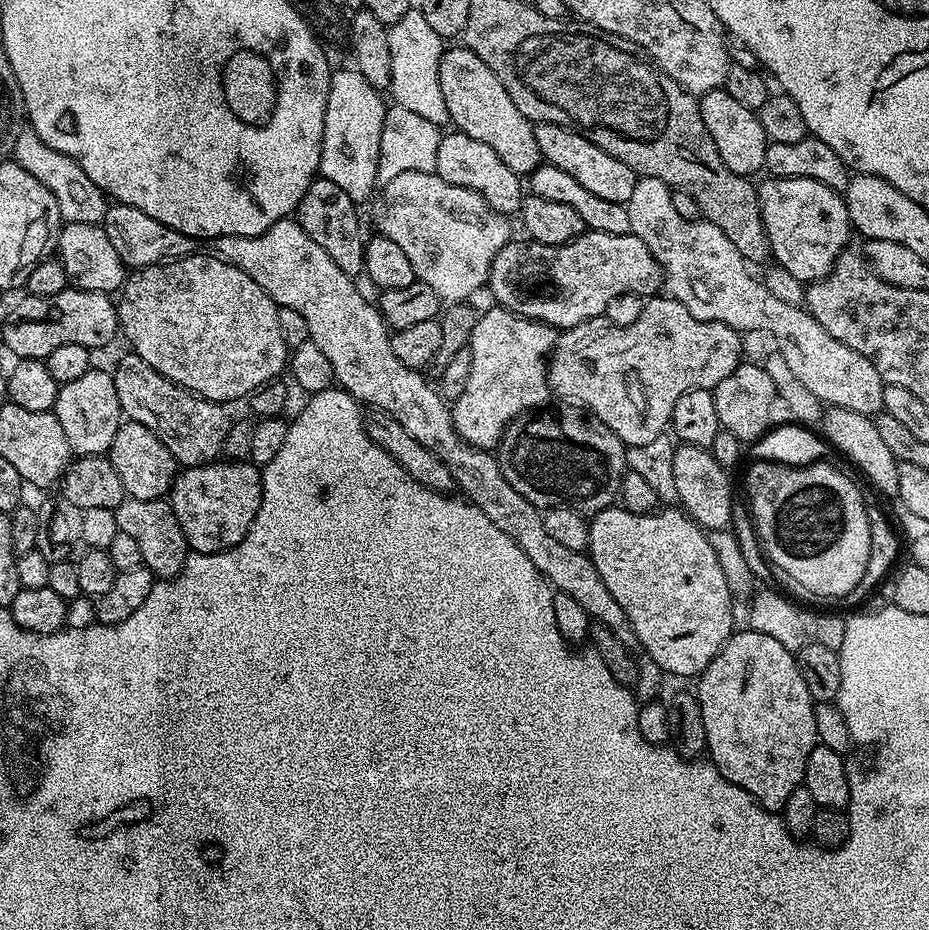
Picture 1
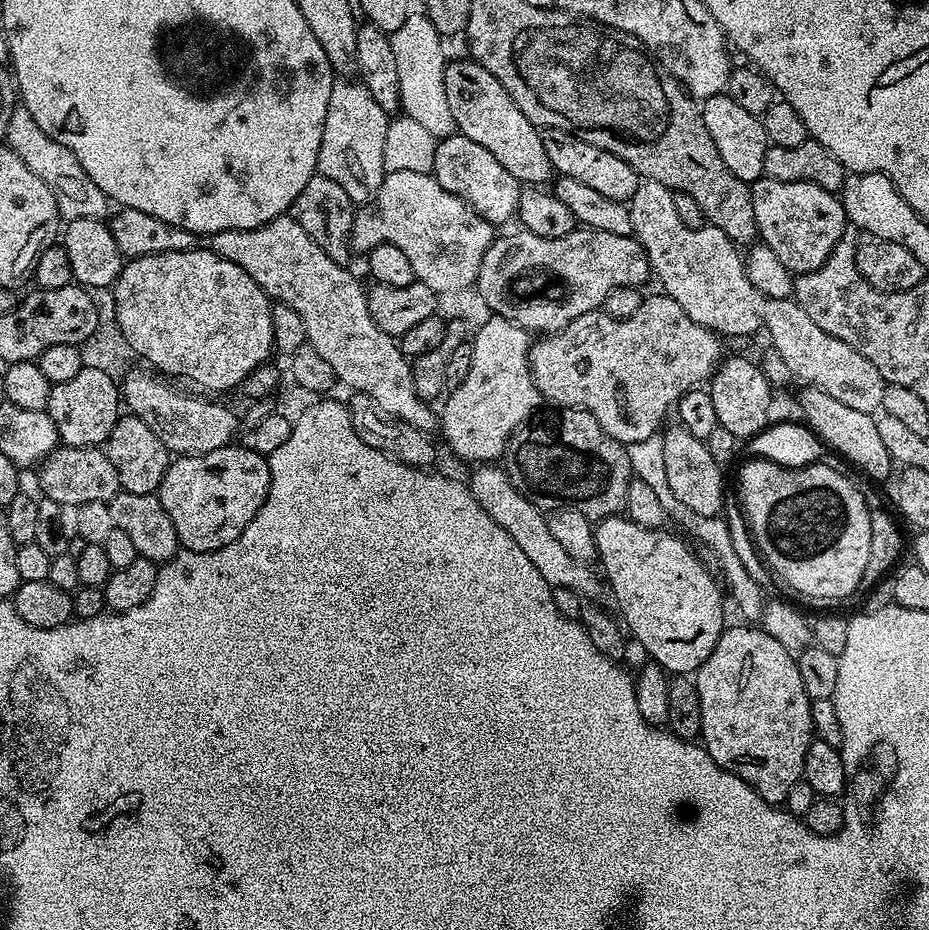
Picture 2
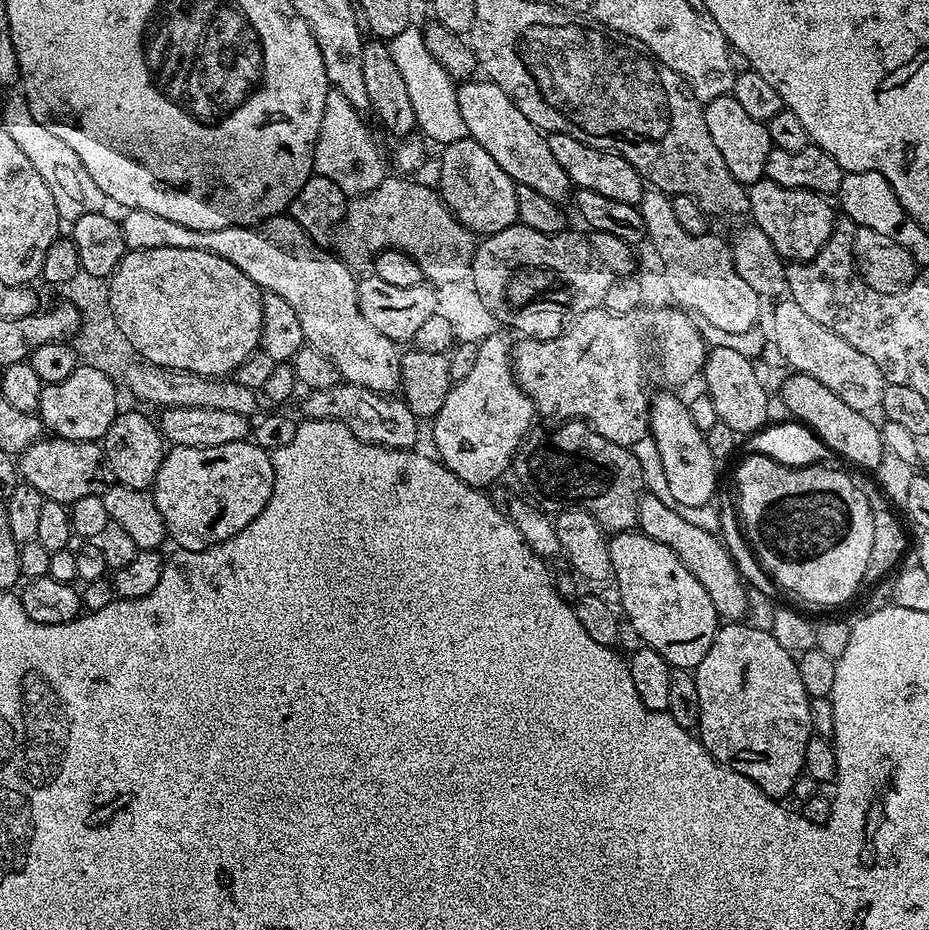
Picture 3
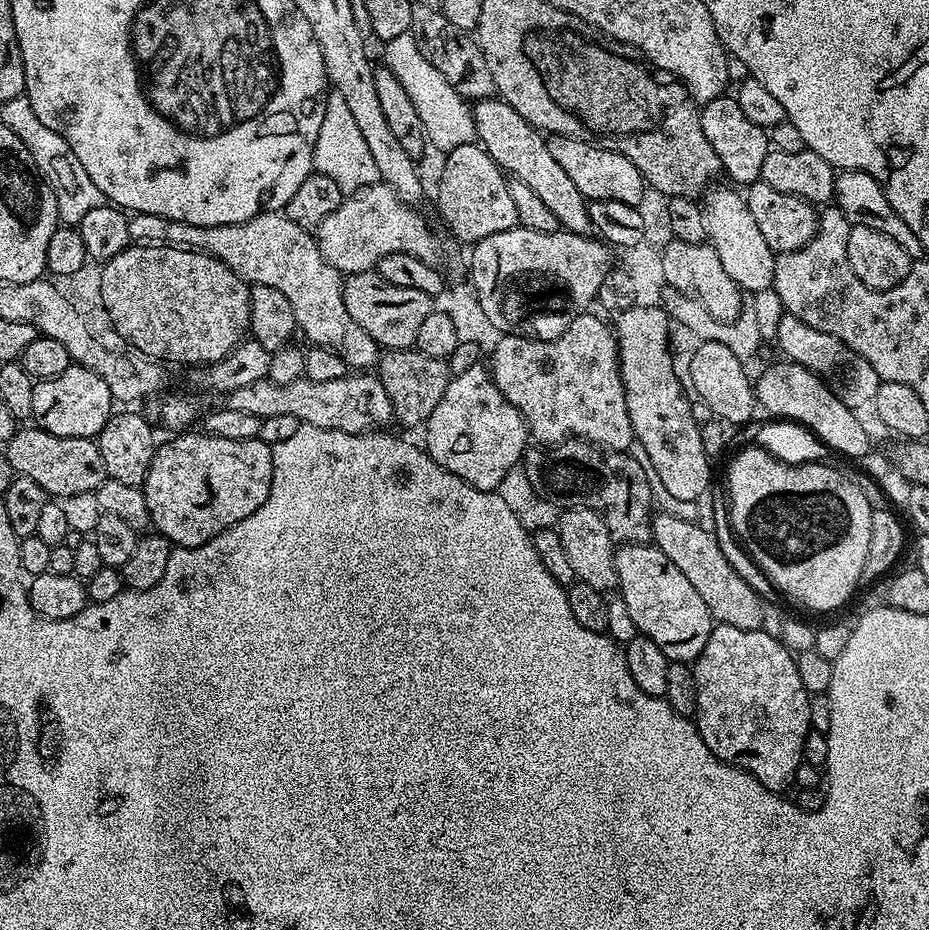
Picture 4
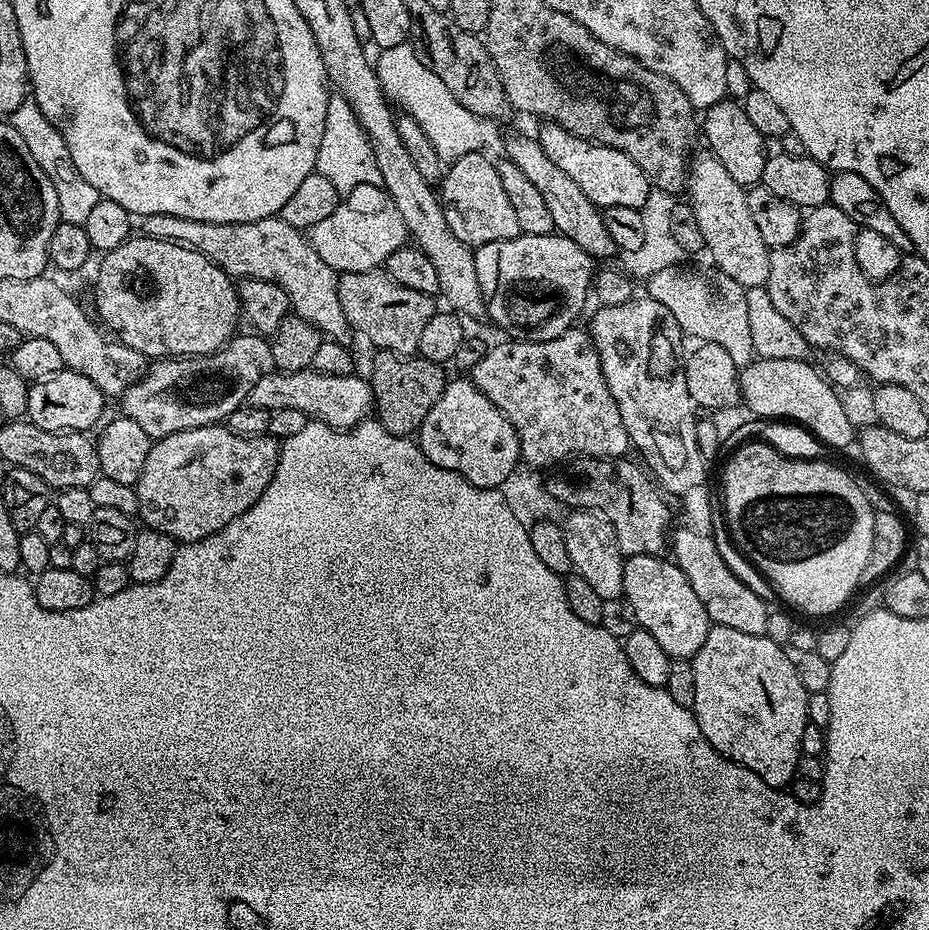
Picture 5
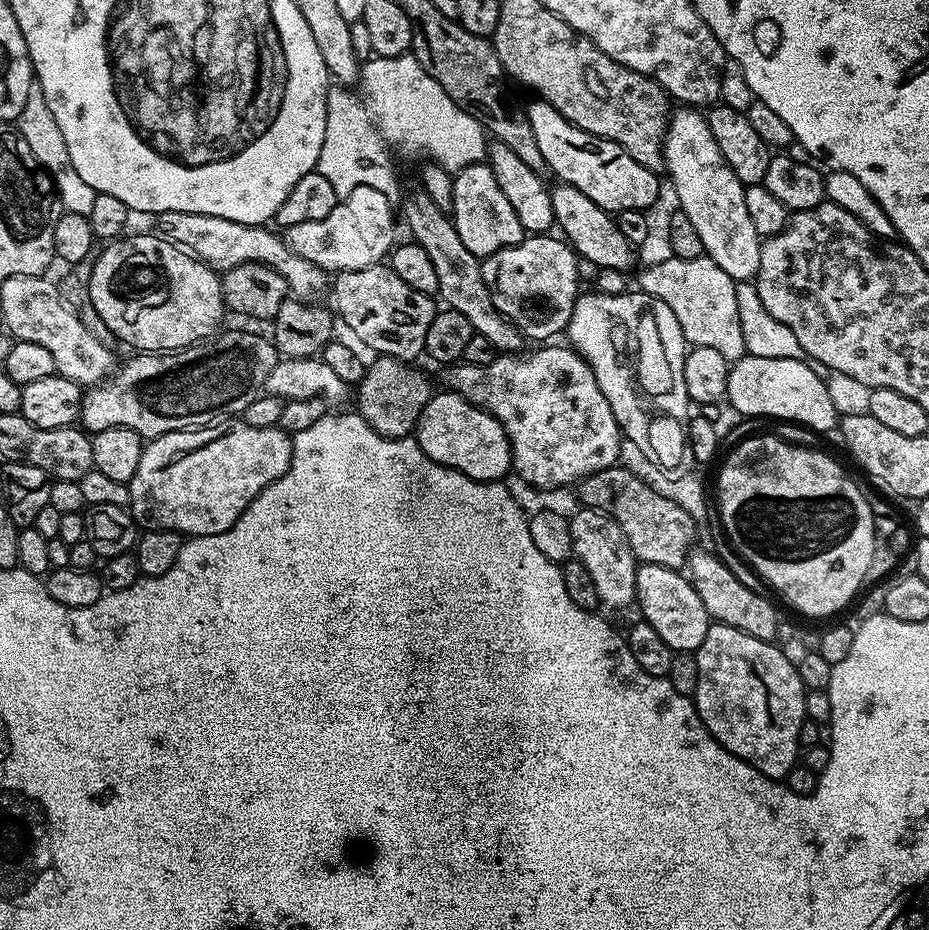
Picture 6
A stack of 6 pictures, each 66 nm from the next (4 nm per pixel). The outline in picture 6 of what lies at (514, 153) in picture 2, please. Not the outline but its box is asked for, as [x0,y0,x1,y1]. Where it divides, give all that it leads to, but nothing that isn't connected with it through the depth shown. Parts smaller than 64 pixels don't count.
[551,182,635,273]

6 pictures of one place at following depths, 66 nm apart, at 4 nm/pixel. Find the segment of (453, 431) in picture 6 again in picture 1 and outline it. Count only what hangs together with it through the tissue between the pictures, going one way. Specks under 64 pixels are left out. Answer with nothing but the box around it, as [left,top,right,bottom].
[450,306,557,449]

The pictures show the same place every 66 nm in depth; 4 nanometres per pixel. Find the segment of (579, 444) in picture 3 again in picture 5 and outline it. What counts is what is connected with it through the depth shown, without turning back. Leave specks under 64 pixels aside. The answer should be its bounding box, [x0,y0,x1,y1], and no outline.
[546,456,672,557]

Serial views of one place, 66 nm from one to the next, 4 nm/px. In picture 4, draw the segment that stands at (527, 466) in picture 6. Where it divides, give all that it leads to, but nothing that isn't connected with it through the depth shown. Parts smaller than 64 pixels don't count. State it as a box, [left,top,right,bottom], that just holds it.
[490,314,634,452]

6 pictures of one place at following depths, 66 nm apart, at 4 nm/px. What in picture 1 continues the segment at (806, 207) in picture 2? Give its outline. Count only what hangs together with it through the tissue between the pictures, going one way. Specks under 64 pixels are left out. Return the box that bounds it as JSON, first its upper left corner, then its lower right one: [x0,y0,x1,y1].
[758,176,854,282]

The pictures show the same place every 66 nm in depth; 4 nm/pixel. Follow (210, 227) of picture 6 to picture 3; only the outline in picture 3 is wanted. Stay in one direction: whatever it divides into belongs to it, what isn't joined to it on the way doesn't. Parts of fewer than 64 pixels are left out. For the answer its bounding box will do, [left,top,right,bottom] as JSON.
[120,208,400,394]

